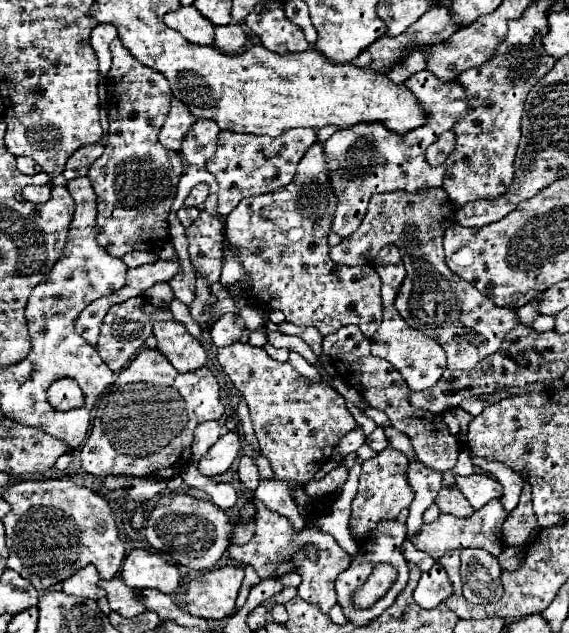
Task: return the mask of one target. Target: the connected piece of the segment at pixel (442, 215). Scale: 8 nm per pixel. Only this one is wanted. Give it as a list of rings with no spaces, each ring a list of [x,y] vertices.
[[[427,189],[427,193],[377,193],[375,197],[371,197],[369,207],[371,209],[367,209],[361,227],[353,235],[345,237],[339,245],[331,247],[329,255],[335,265],[364,265],[364,262],[374,260],[385,245],[397,245],[403,251],[407,277],[395,299],[395,307],[399,315],[407,321],[407,325],[411,325],[413,329],[421,329],[421,333],[433,337],[445,349],[449,369],[469,371],[483,357],[495,353],[495,349],[499,349],[499,345],[503,343],[503,337],[509,333],[509,329],[513,329],[513,323],[517,323],[517,313],[493,305],[489,297],[483,297],[483,293],[479,293],[471,283],[463,281],[447,267],[443,253],[443,233],[447,225],[455,223],[455,207],[447,193],[443,189]]]

